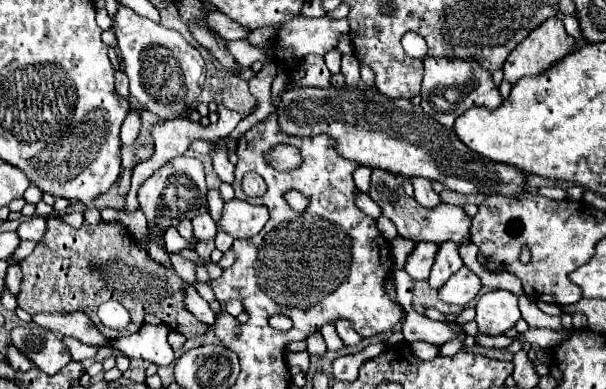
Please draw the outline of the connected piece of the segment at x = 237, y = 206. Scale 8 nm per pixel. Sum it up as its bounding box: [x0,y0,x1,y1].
[219,199,269,239]

